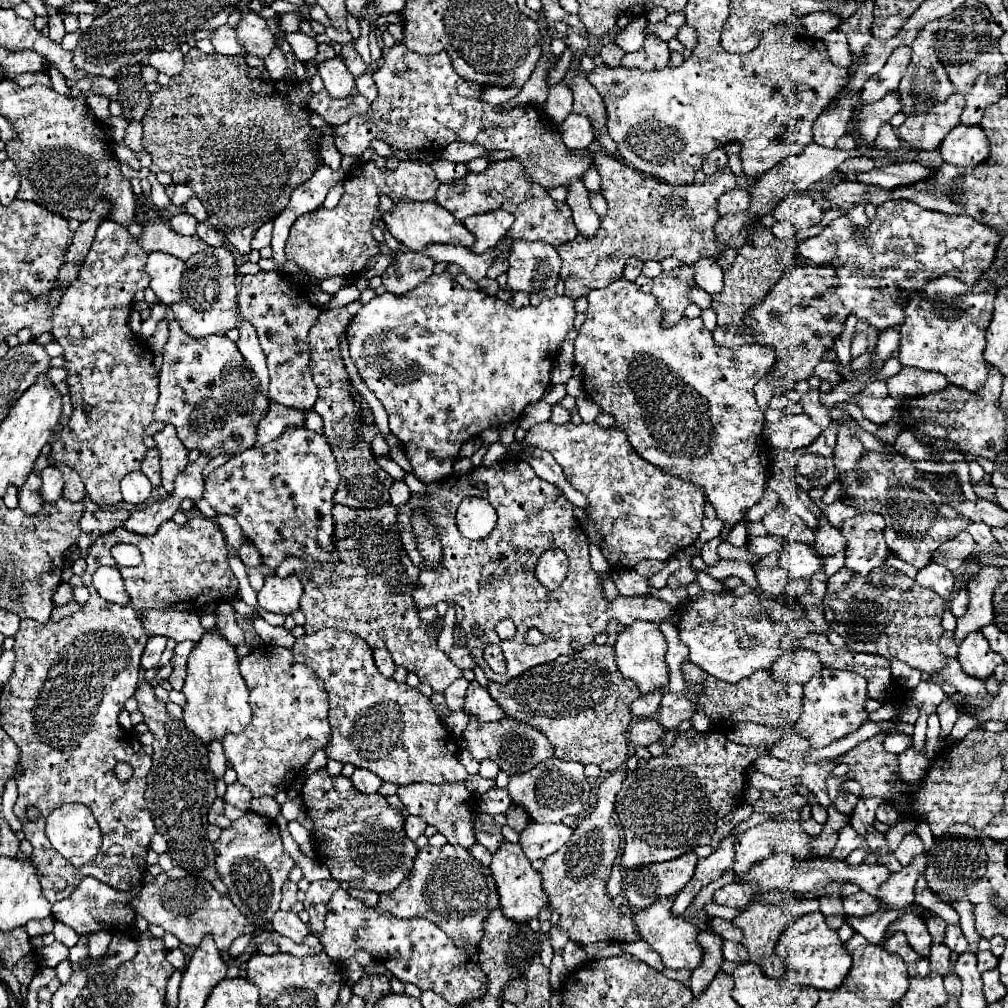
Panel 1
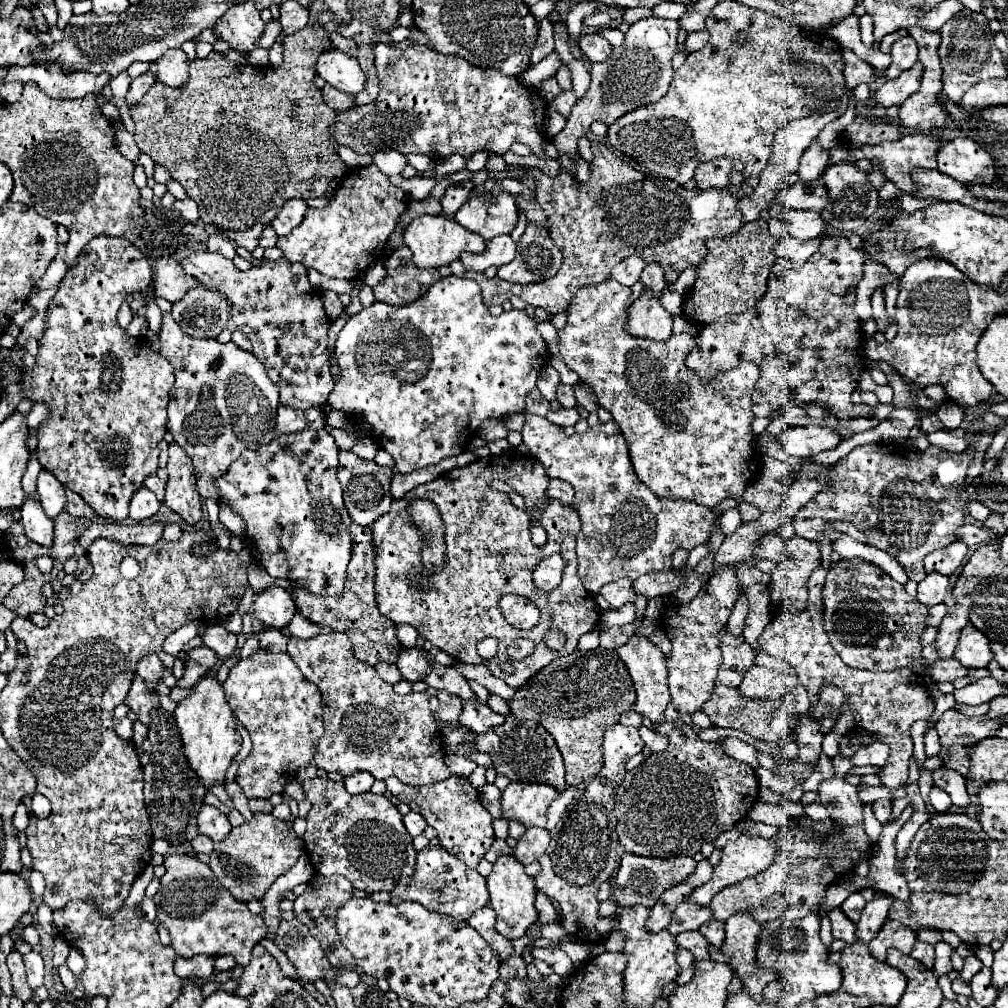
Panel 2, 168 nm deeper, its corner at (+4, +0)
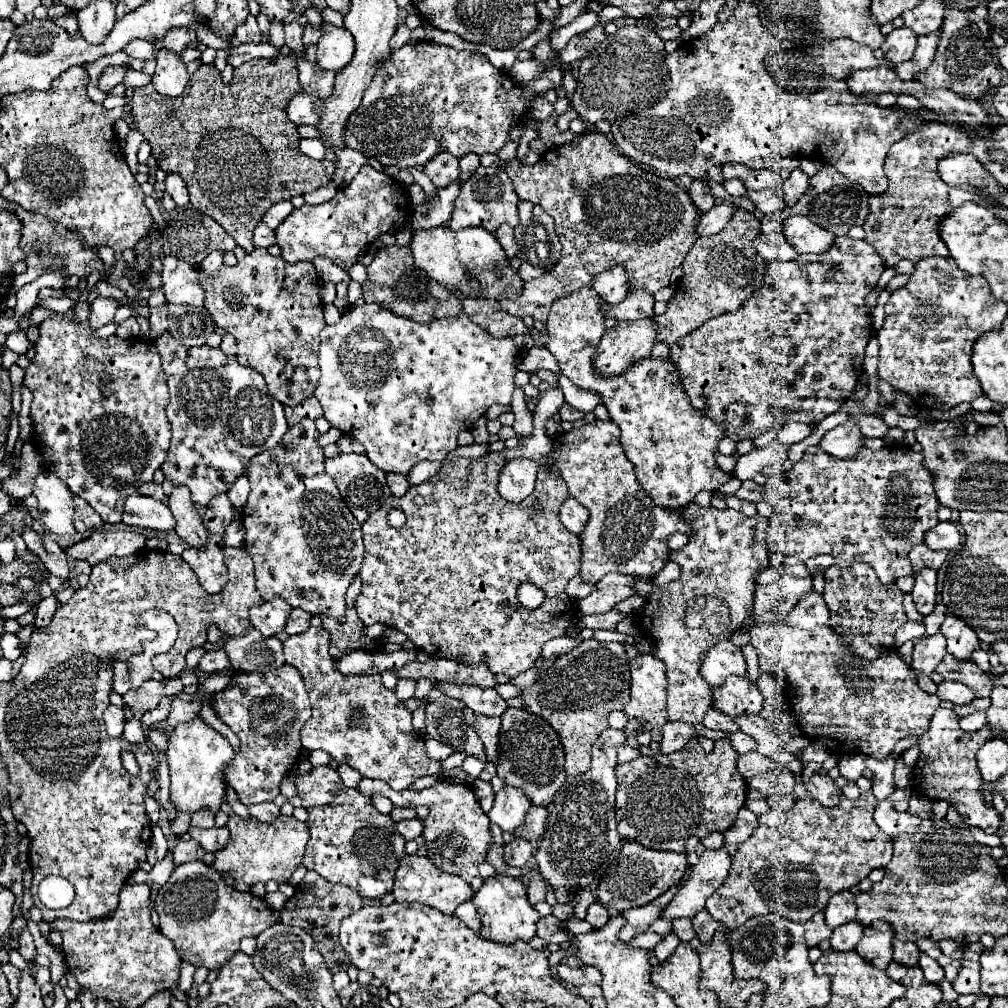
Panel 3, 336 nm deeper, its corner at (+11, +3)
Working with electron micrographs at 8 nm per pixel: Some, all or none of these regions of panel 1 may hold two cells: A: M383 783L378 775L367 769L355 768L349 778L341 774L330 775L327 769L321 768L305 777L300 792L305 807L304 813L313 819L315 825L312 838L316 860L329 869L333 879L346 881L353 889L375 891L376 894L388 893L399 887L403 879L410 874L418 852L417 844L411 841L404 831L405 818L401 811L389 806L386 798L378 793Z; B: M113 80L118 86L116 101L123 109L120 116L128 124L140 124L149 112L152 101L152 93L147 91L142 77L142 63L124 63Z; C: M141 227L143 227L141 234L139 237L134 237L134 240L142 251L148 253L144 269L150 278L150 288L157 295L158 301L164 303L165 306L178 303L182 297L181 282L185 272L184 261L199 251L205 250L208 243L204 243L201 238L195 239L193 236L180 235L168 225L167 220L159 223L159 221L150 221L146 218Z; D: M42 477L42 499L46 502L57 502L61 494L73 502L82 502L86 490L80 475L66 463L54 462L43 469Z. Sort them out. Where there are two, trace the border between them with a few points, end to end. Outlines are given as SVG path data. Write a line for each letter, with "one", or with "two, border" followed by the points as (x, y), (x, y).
A: two, border (350, 777), (350, 781), (362, 792), (367, 794), (377, 793)
B: one
C: two, border (148, 254), (153, 250), (157, 250), (173, 254), (183, 261)
D: two, border (53, 464), (62, 475), (63, 493)

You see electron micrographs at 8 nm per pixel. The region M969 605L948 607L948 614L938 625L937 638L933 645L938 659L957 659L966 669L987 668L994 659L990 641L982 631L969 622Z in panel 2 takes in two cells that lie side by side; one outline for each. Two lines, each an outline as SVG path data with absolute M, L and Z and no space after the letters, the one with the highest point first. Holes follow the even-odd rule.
M969 605L948 607L948 614L945 614L945 618L938 625L937 638L933 643L938 652L938 659L954 658L961 630L970 624L968 615L971 610L973 607L969 607Z
M966 625L961 630L954 659L966 669L987 668L989 662L994 659L988 637L973 625Z

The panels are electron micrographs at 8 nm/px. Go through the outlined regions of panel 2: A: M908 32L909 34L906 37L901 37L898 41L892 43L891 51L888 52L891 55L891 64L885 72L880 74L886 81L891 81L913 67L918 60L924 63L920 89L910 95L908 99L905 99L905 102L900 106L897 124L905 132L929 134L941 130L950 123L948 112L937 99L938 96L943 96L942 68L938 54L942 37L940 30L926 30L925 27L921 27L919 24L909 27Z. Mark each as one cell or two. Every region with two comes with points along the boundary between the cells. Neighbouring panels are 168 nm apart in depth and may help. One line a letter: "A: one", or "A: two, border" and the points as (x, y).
A: two, border (908, 35), (917, 43), (918, 59)

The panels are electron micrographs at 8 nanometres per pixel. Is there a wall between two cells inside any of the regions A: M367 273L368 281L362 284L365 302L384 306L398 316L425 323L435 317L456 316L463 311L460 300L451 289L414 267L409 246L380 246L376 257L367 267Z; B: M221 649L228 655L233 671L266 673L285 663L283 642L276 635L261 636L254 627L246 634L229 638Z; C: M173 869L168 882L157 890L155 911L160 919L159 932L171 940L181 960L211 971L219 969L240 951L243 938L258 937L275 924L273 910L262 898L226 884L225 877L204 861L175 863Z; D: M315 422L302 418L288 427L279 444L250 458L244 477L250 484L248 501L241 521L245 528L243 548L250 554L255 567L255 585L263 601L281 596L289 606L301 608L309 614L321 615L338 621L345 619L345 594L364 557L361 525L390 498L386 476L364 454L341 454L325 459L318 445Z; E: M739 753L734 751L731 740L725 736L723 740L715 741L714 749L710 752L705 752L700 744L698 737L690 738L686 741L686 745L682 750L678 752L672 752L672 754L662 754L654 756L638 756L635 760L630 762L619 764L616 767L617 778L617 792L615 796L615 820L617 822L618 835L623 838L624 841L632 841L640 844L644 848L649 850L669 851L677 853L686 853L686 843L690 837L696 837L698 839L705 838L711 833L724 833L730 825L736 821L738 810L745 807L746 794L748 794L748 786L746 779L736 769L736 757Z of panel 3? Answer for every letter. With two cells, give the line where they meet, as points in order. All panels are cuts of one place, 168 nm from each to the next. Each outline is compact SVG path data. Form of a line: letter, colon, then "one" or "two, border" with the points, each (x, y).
A: one
B: one
C: one
D: two, border (325, 459), (323, 461), (325, 471), (333, 479), (345, 505), (360, 525)
E: one

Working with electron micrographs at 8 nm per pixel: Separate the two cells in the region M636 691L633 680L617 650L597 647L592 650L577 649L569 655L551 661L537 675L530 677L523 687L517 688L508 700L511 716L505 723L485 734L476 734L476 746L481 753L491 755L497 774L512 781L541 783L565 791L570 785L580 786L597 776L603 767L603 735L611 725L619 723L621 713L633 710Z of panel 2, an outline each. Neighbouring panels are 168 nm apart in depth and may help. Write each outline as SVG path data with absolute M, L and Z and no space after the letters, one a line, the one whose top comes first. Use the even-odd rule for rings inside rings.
M597 647L592 650L577 649L569 655L551 661L537 675L530 677L523 687L517 688L515 695L508 700L514 717L536 721L545 727L555 739L564 761L567 786L580 786L597 776L603 767L603 735L611 725L619 723L621 713L633 710L636 691L633 680L617 650Z
M511 716L505 719L505 723L493 728L485 734L476 734L474 744L481 753L491 755L494 769L497 774L505 775L512 781L523 783L541 783L556 788L557 791L565 791L564 761L555 739L549 731L536 721L521 719Z

